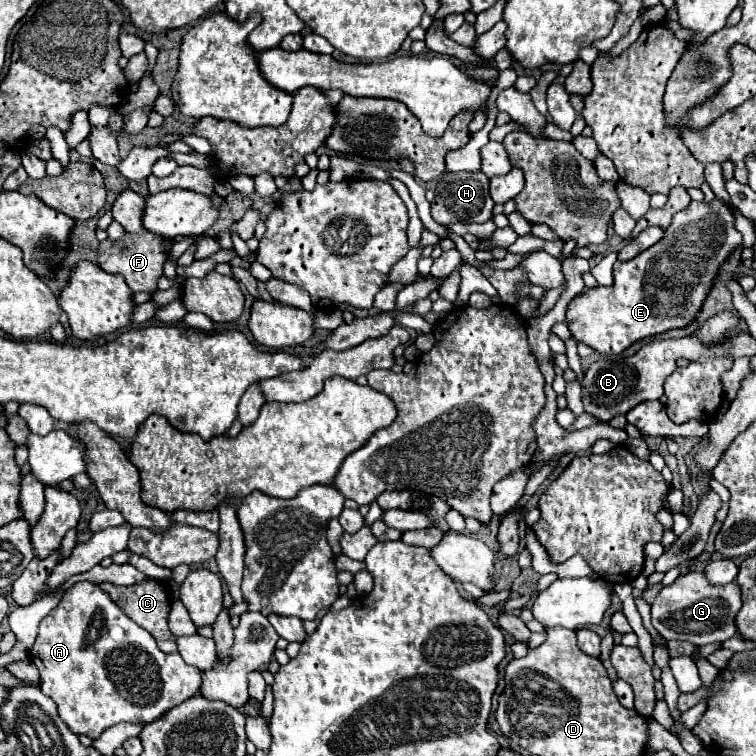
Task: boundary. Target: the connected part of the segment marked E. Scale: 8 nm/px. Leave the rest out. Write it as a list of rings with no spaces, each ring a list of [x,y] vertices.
[[[715,197],[713,201],[691,201],[691,205],[679,211],[673,217],[673,223],[665,231],[665,237],[655,243],[651,249],[643,251],[635,259],[621,263],[617,261],[613,267],[613,285],[611,287],[591,287],[581,295],[571,299],[567,307],[567,325],[571,335],[595,349],[601,355],[619,355],[631,343],[651,337],[669,329],[685,327],[701,309],[701,303],[711,289],[711,281],[717,273],[717,267],[727,259],[727,255],[741,243],[739,231],[735,229],[735,209]]]

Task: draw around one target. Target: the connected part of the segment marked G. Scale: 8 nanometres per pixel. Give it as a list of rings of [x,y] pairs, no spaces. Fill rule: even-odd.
[[[685,573],[677,577],[671,585],[663,585],[651,605],[651,623],[657,633],[671,641],[691,641],[701,647],[707,643],[725,643],[737,633],[735,615],[741,609],[741,593],[735,583],[731,585],[711,585],[703,573]]]

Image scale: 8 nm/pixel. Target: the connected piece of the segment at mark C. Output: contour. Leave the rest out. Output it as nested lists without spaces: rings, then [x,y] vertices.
[[[145,579],[145,581],[129,585],[129,587],[119,587],[119,585],[111,585],[111,583],[103,583],[101,589],[105,593],[109,593],[109,597],[125,611],[125,615],[129,619],[133,619],[137,625],[141,625],[143,629],[147,629],[155,637],[155,641],[157,641],[161,651],[165,651],[165,653],[175,653],[177,651],[175,637],[173,637],[173,633],[167,627],[167,615],[169,615],[169,609],[171,609],[169,593],[167,593],[167,589],[157,579]]]

